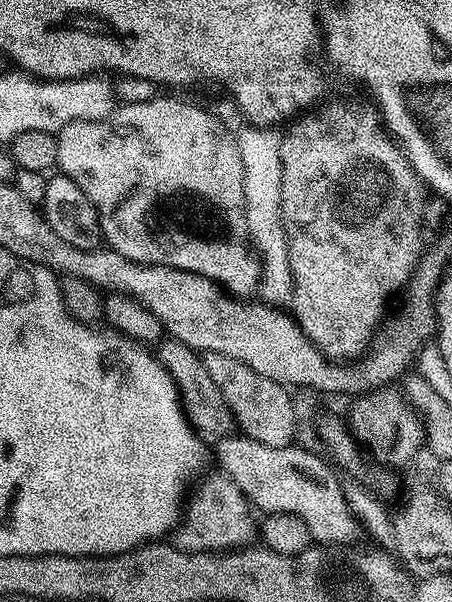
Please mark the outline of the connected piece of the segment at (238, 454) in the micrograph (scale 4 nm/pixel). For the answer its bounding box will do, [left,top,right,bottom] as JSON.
[214,434,360,546]

